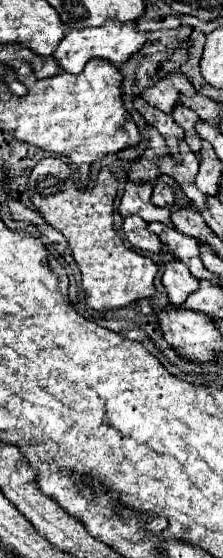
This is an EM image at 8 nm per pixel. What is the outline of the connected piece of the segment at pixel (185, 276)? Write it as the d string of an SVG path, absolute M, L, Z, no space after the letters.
M171 258L165 264L167 268L163 272L163 286L169 294L171 304L181 306L185 302L185 296L199 288L199 280L189 272L189 268L179 258Z

